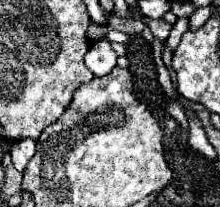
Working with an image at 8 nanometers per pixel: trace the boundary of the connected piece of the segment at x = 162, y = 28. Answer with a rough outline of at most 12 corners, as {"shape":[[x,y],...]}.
{"shape":[[145,17],[145,24],[161,41],[169,36],[173,25],[163,19]]}

